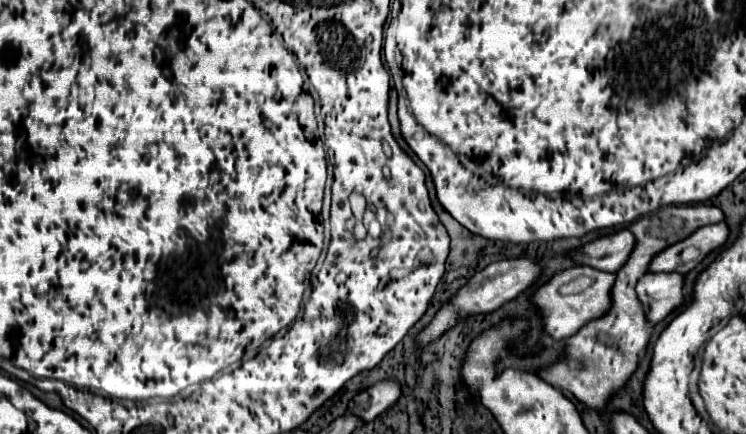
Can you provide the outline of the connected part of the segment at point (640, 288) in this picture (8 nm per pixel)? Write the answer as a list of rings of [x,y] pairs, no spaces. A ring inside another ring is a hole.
[[[652,272],[638,282],[636,292],[646,308],[648,320],[660,322],[684,304],[684,280],[686,276],[680,272]]]

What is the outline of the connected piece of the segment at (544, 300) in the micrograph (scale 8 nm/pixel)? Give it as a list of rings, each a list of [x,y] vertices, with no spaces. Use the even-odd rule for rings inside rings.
[[[578,266],[556,274],[534,296],[534,304],[544,314],[544,332],[550,334],[552,338],[570,338],[588,322],[604,316],[604,312],[612,308],[610,292],[614,282],[616,282],[614,272],[604,272],[590,266]]]

